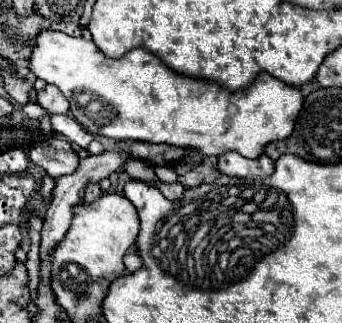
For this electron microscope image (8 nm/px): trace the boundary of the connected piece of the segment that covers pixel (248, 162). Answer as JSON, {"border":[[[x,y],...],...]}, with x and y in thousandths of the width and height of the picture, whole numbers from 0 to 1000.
{"border":[[[658,471],[640,483],[640,526],[681,551],[787,545],[798,533],[798,495],[781,477],[763,477],[757,489],[716,489],[699,471]]]}

